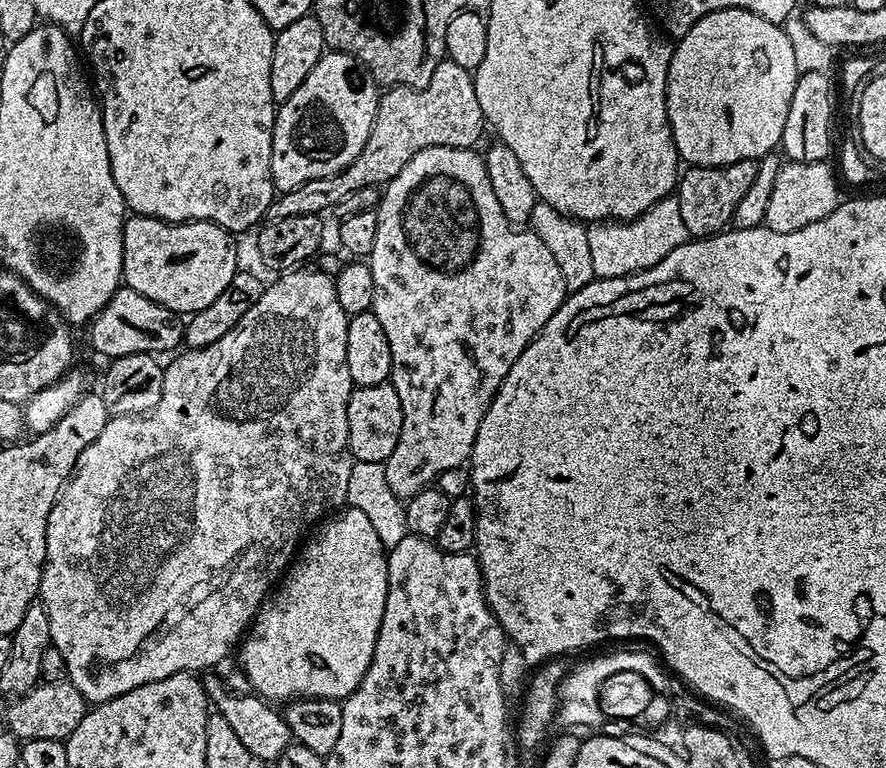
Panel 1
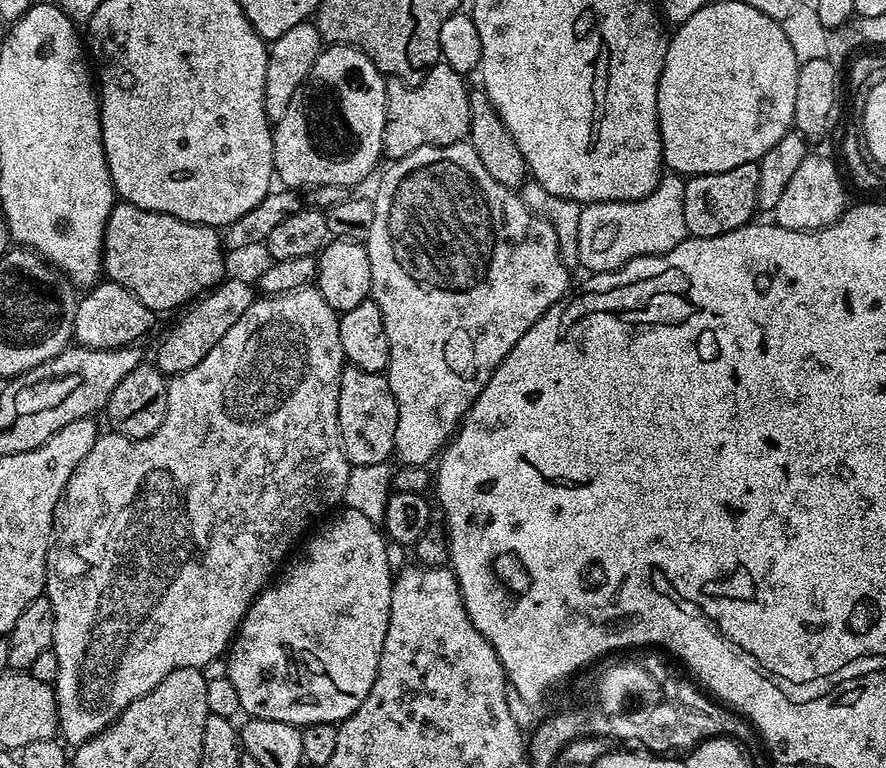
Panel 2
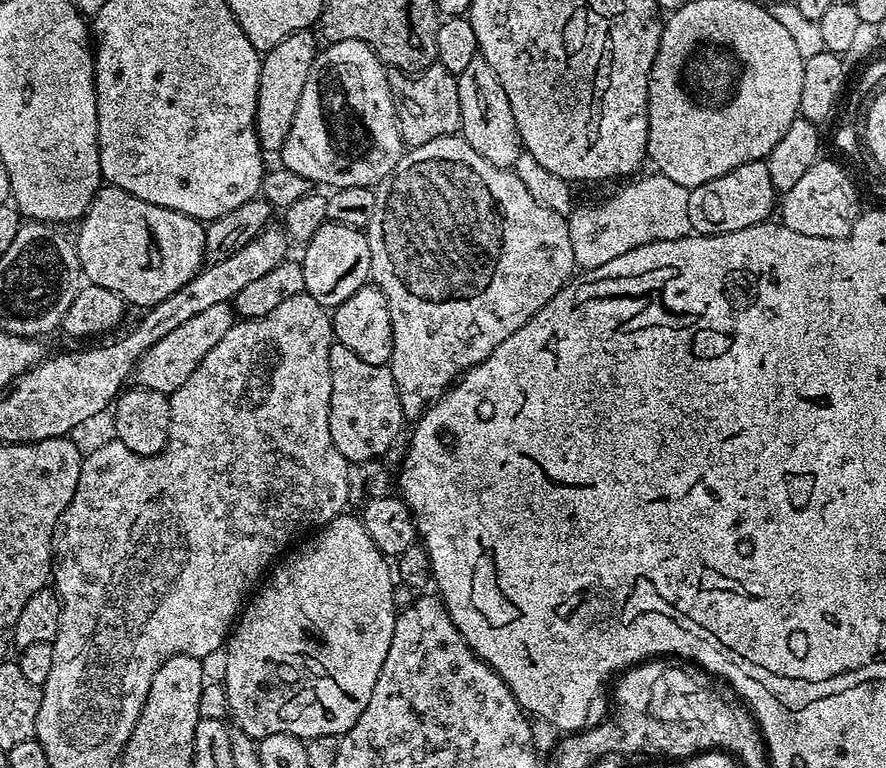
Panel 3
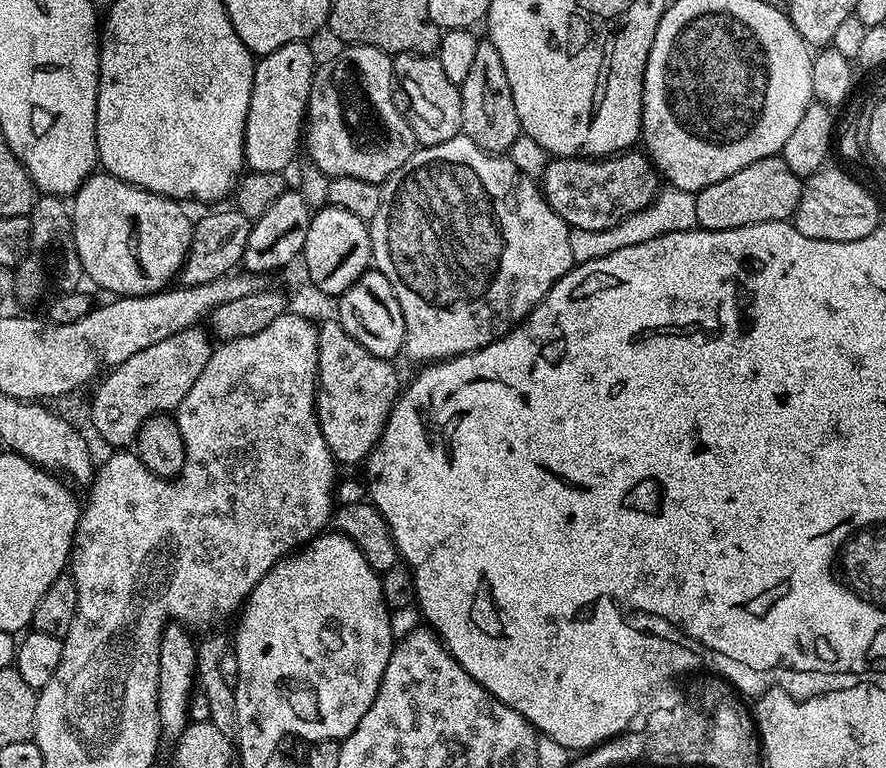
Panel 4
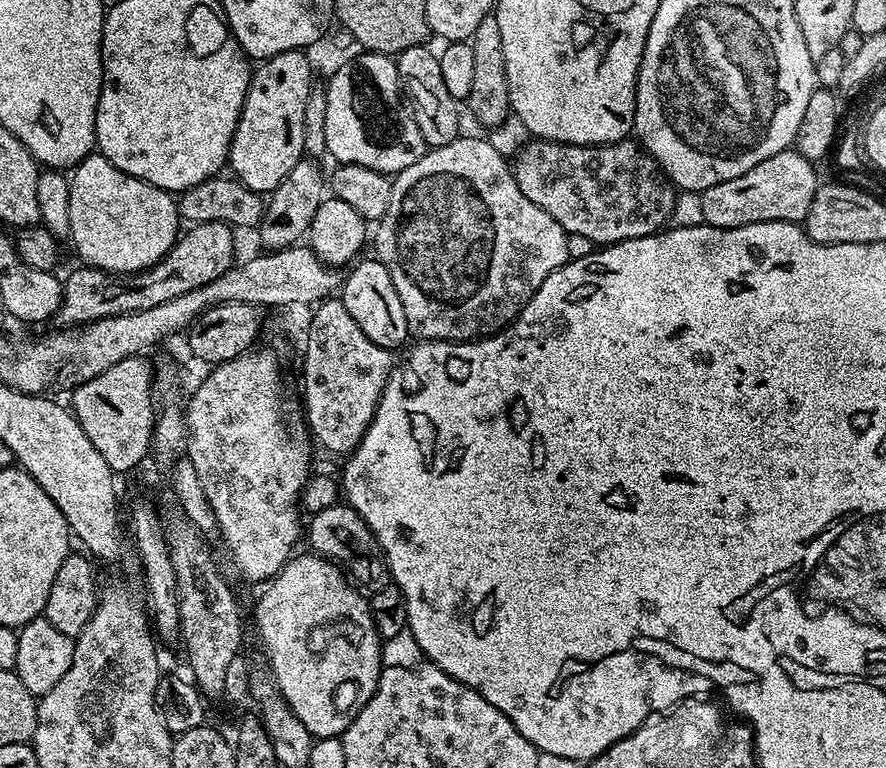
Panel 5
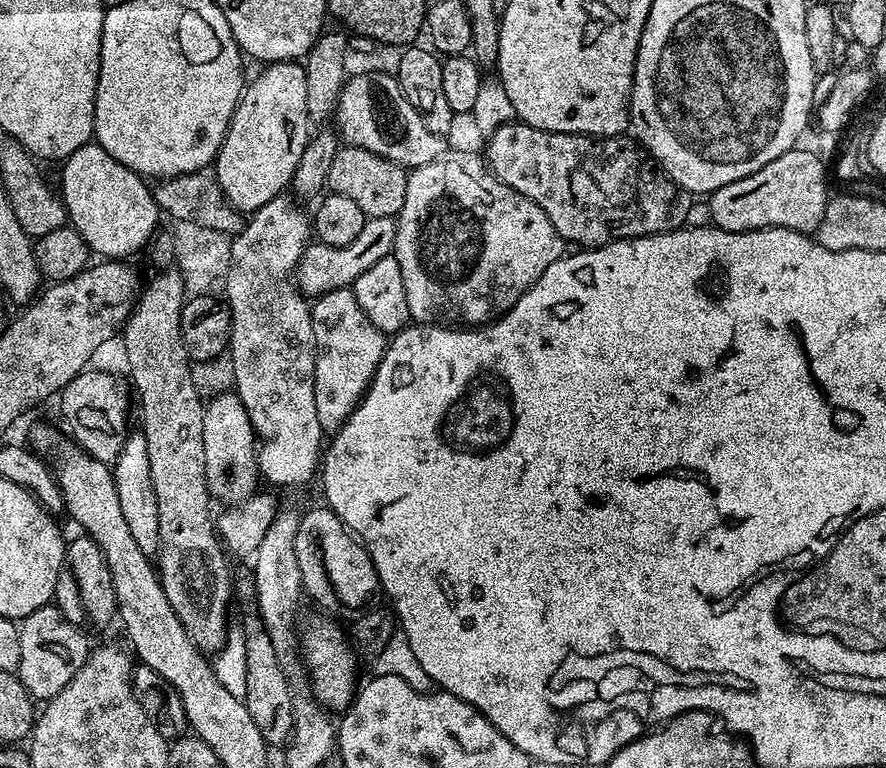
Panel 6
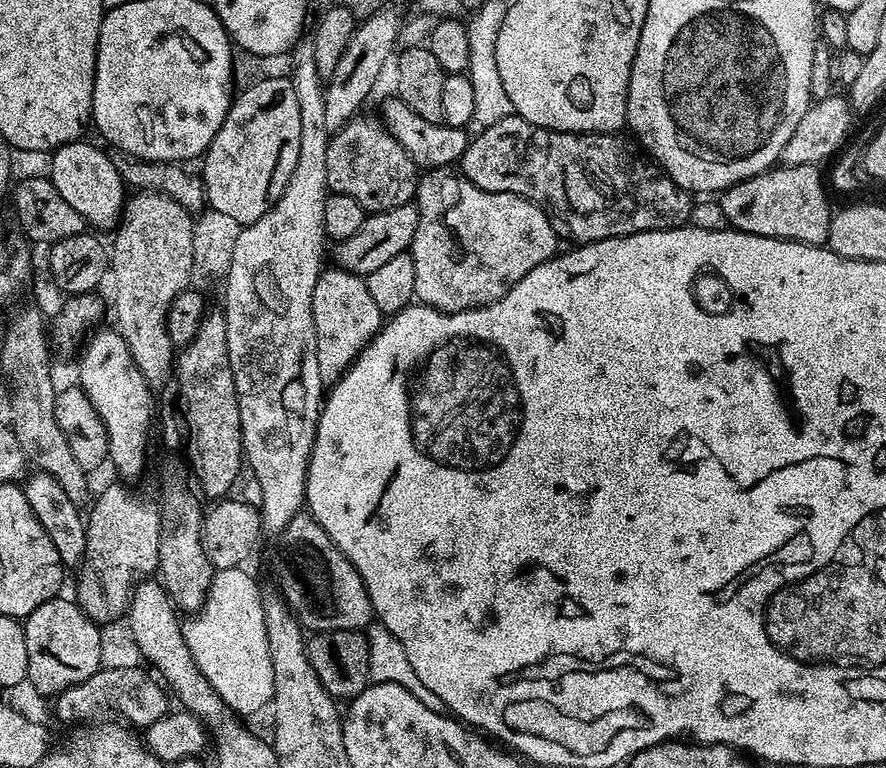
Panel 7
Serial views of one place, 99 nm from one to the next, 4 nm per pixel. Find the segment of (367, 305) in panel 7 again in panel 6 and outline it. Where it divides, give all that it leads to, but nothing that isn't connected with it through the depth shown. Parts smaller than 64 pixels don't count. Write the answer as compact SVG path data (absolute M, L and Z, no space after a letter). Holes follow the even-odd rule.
M351 288L330 290L311 301L314 330L314 406L325 433L335 434L360 405L384 357L386 334L366 318Z

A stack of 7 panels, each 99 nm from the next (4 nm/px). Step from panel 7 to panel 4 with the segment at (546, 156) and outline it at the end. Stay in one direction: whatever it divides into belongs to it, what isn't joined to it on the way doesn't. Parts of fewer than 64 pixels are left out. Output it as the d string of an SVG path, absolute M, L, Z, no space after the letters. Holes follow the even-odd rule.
M625 150L617 155L603 158L557 156L549 159L542 177L544 199L568 223L569 229L578 230L606 230L622 222L630 214L638 214L638 210L650 206L650 202L661 188L662 180L655 166L640 150Z

